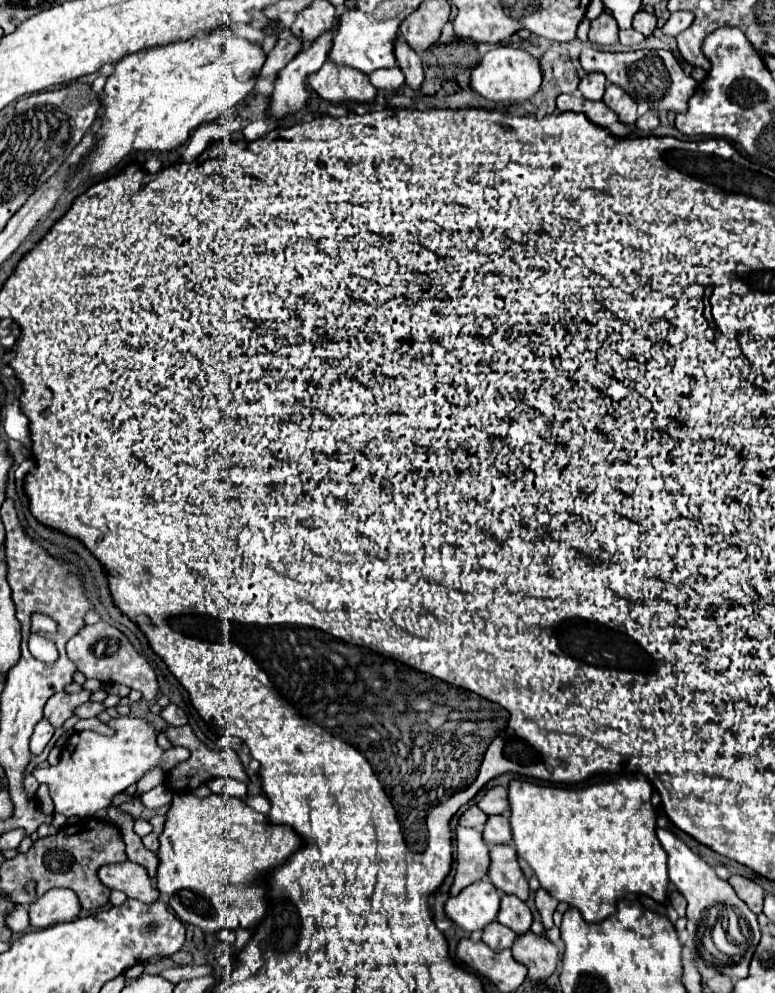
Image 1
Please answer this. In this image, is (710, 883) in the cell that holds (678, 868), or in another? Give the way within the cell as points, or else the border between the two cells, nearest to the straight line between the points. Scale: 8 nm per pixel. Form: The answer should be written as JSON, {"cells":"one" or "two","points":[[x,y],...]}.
{"cells":"one","points":[[681,871]]}

